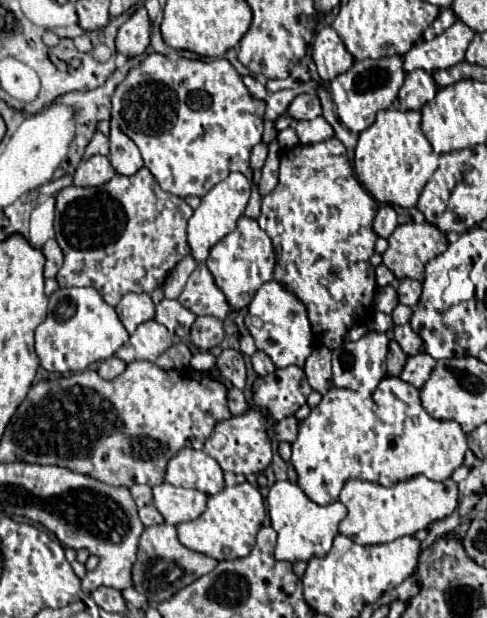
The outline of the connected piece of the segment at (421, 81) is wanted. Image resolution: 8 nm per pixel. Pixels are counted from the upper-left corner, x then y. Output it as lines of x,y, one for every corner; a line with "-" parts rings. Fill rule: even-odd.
409,71
393,107
399,111
419,111
425,103
429,103
435,97
437,89
439,87
429,71

